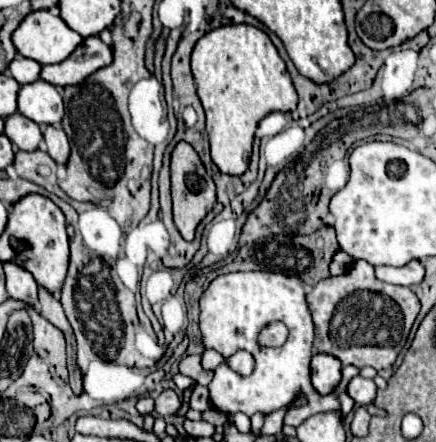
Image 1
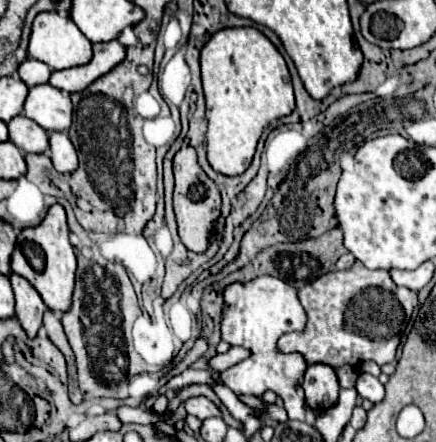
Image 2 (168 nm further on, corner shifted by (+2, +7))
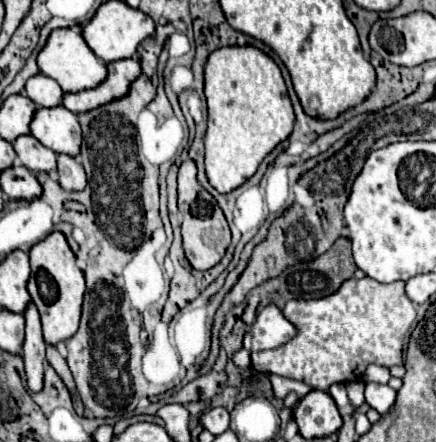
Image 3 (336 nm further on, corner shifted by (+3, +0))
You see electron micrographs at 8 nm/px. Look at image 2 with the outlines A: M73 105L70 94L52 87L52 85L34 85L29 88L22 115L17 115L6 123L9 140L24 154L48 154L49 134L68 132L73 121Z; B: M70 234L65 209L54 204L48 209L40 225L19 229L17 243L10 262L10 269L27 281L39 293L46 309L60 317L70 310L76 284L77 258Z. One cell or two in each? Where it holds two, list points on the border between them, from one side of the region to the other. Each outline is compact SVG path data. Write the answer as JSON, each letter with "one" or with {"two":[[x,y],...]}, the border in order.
{"A":{"two":[[22,114],[34,120],[48,134]]},"B":"one"}

